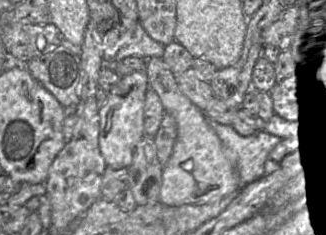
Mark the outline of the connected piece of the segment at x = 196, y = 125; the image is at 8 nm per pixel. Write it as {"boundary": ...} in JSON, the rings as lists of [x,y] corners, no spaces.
{"boundary":[[[145,57],[143,59],[146,61],[145,72],[150,88],[156,92],[165,111],[170,113],[177,123],[176,141],[171,156],[162,170],[159,201],[170,206],[206,204],[239,191],[242,185],[234,164],[227,156],[218,135],[208,123],[207,116],[181,92],[176,82],[176,75],[168,68],[162,58]]]}

